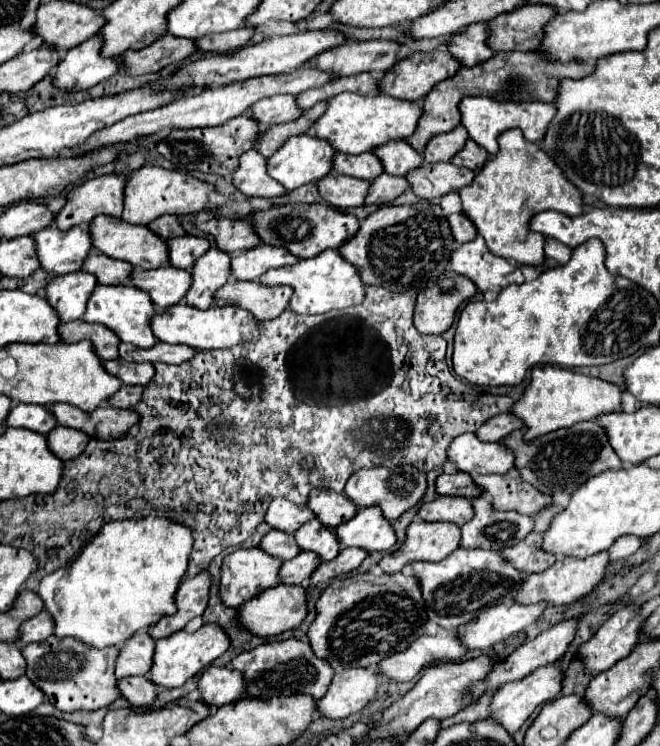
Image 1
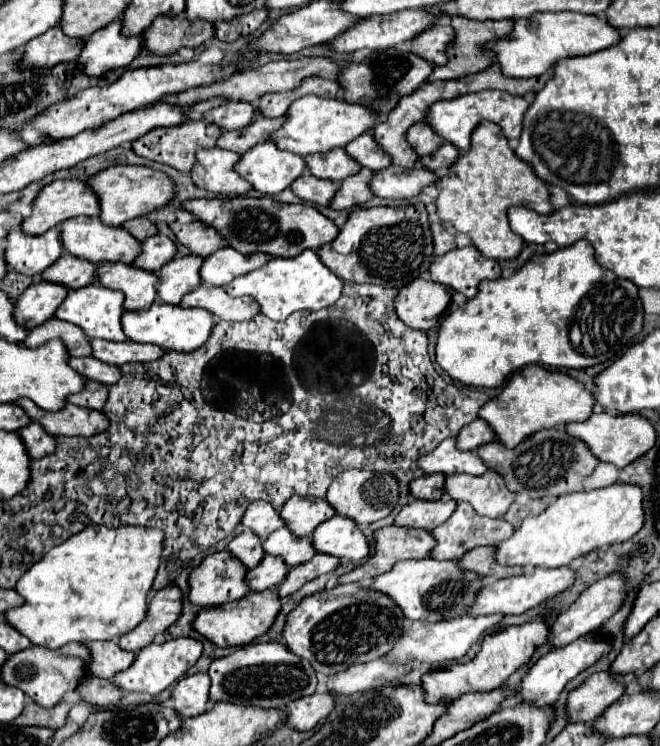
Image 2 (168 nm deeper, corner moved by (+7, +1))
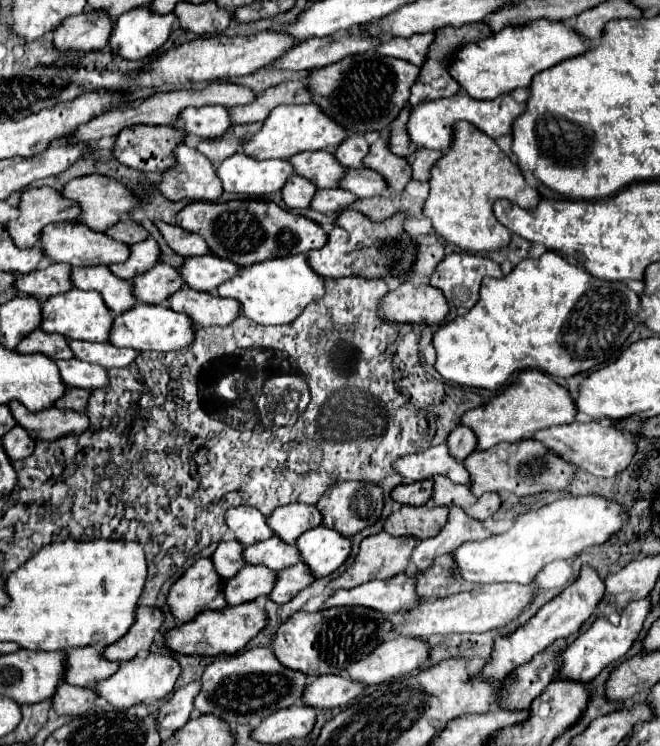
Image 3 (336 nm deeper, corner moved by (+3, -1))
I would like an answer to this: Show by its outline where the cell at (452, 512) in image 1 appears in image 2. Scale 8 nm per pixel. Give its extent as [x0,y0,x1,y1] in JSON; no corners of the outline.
[395,498,457,530]

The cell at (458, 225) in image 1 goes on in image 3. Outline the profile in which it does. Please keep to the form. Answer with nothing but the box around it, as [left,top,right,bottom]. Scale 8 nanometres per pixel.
[415,234,445,276]

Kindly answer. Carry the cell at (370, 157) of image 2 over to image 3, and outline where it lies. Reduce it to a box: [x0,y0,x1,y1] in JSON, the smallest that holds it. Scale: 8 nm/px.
[335,134,369,168]

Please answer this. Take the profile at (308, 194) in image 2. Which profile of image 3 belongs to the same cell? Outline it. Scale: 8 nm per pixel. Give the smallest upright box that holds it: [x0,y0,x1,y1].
[281,174,317,208]

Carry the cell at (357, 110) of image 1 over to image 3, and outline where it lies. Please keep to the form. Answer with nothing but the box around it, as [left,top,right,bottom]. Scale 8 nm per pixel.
[243,104,349,160]

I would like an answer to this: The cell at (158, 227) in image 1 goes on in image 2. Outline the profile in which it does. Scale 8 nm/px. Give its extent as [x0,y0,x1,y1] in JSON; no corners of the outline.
[121,218,157,240]

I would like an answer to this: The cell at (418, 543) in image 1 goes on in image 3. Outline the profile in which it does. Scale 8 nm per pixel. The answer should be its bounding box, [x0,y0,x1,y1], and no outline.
[329,532,419,588]

